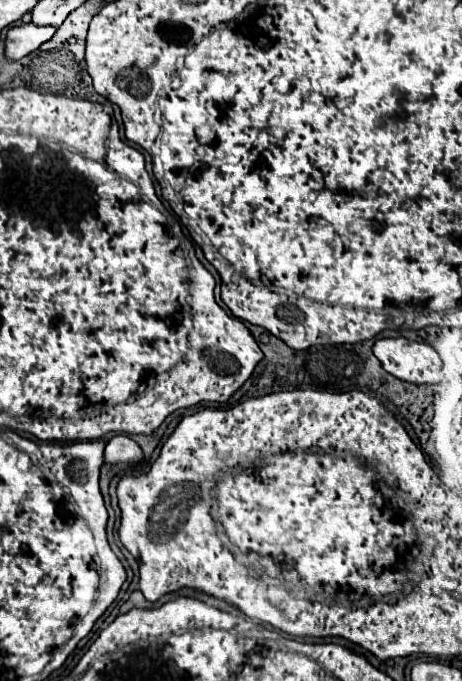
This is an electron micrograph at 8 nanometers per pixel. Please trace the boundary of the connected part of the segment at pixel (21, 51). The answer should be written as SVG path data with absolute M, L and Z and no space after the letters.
M22 24L12 26L6 36L6 56L10 60L20 60L32 52L36 52L44 42L48 42L56 32L56 26L36 26Z

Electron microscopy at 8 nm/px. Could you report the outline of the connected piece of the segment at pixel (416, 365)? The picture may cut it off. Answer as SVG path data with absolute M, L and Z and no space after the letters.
M378 338L372 346L374 356L382 368L412 384L438 384L442 360L438 352L424 342L412 342L406 338Z

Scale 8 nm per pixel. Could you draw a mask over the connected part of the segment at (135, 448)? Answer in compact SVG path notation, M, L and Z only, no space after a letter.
M114 436L104 454L106 462L140 462L144 458L140 446L128 436Z

